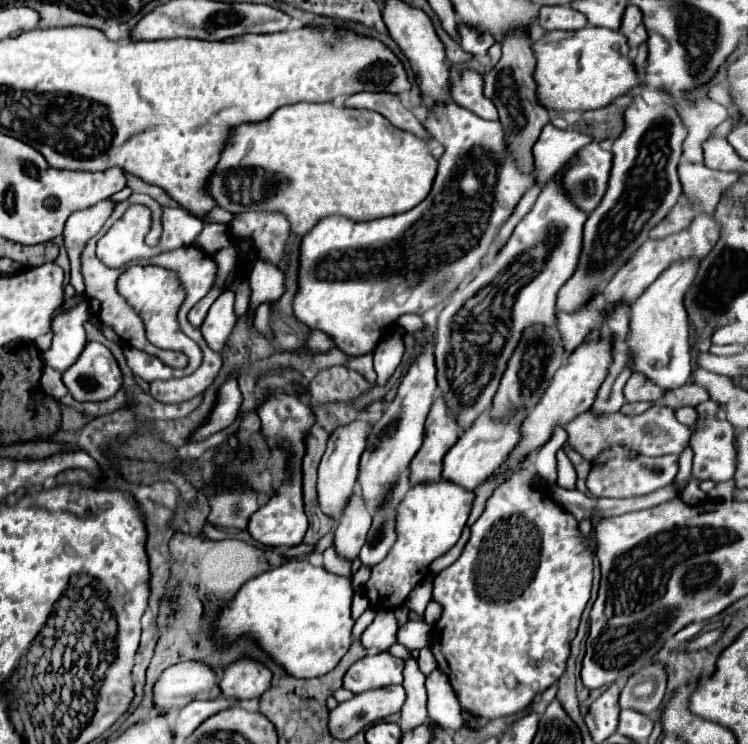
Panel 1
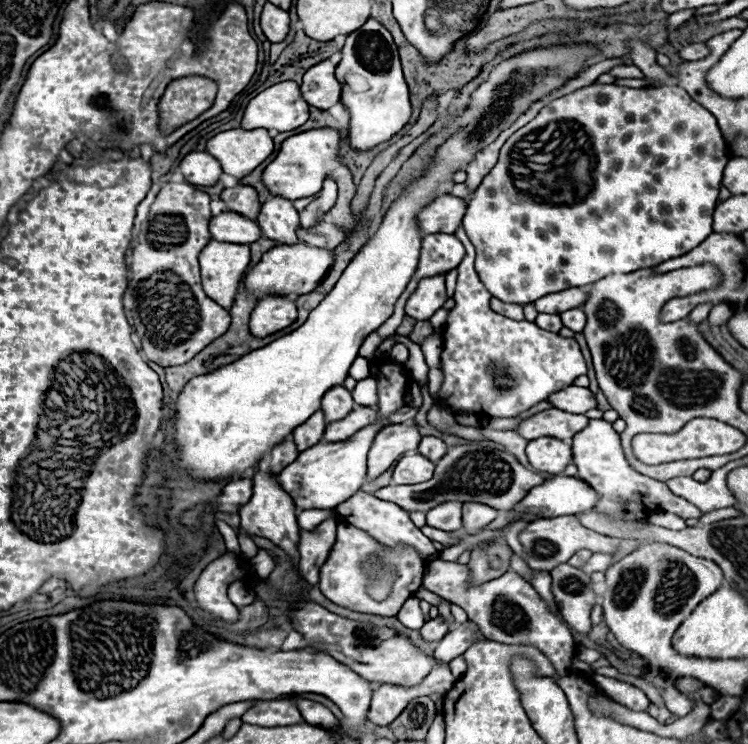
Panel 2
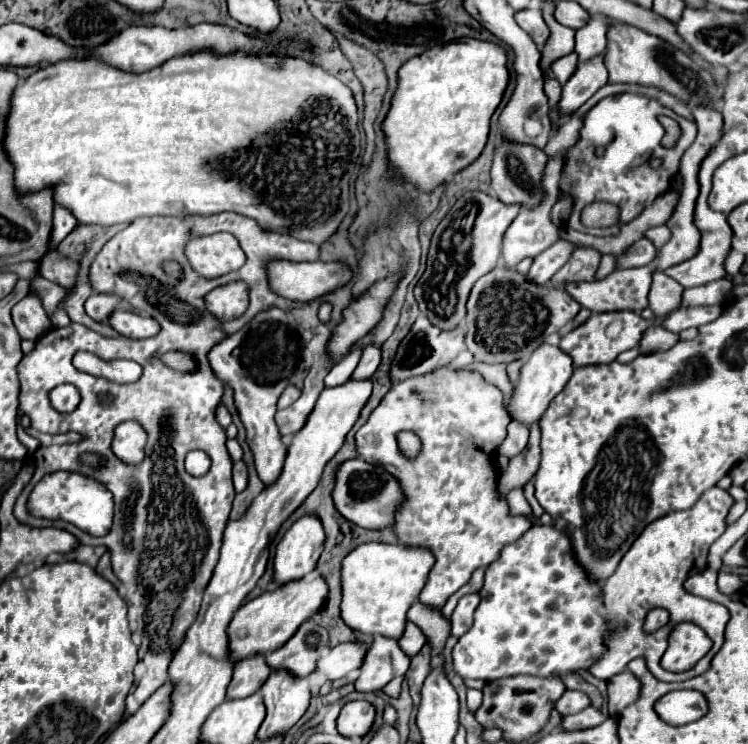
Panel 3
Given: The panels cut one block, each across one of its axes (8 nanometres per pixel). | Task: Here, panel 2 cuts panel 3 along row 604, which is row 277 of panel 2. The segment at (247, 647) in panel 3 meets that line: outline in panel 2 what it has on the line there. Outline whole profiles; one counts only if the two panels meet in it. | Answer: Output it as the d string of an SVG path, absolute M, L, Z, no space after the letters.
M284 244L284 246L276 246L276 248L268 250L262 256L262 260L244 274L242 282L246 286L246 292L256 294L258 298L280 296L280 294L302 296L302 294L314 290L314 286L318 286L318 282L324 278L330 264L332 264L332 250L312 248L306 244L294 244L294 246Z

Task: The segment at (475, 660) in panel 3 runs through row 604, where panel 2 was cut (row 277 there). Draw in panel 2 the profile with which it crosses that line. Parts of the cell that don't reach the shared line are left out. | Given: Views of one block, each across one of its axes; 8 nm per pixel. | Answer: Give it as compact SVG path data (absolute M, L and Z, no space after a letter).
M590 84L586 88L580 88L572 94L566 94L562 98L556 98L552 100L548 106L544 106L538 116L534 120L530 120L526 126L522 126L518 132L514 132L508 142L502 146L500 150L500 160L496 162L494 170L490 170L490 174L482 180L482 184L478 186L472 202L468 204L466 208L466 214L464 214L464 230L470 238L470 242L474 244L476 248L476 272L478 272L478 278L480 282L486 286L486 290L502 300L502 302L518 302L518 304L530 304L546 294L552 294L552 292L560 292L560 290L566 290L566 288L572 288L572 286L586 286L586 284L592 284L596 282L598 278L604 278L606 274L628 274L628 272L634 272L634 270L640 270L640 268L654 268L666 260L672 260L672 258L678 258L686 252L690 252L692 248L696 248L702 240L706 240L710 234L712 234L712 214L714 214L714 208L716 208L716 202L718 202L718 188L720 188L720 182L722 182L722 172L724 172L724 166L728 164L728 160L732 158L730 154L730 148L726 148L726 140L716 124L716 118L702 106L698 106L698 102L694 102L686 90L678 88L678 86L658 86L658 88L624 88L624 86L614 86L614 84Z

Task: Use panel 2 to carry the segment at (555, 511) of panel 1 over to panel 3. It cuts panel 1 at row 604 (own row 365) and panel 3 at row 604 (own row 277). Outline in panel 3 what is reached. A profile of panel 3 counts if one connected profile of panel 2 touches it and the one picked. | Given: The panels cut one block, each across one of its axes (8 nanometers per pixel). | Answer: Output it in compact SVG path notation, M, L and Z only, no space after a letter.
M468 594L464 598L460 598L454 614L452 614L452 636L462 636L470 626L472 626L472 618L474 618L474 610L478 606L480 598L478 594Z

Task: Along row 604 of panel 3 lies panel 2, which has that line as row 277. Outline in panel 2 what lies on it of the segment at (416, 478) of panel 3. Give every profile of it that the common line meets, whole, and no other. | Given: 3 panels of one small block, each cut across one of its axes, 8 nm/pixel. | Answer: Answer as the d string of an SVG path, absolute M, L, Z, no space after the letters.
M444 274L420 280L418 288L406 302L406 314L416 320L428 320L448 300L444 288Z

